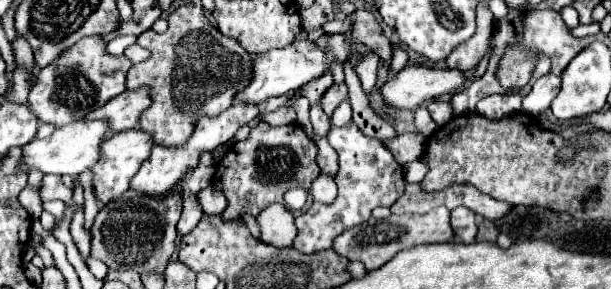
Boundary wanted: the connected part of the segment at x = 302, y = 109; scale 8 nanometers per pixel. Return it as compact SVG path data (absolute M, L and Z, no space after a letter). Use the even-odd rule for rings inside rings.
M300 96L300 98L292 104L292 108L294 108L296 114L298 114L298 124L304 128L304 132L308 132L310 138L314 138L314 136L312 136L312 124L310 124L310 120L308 120L308 110L310 110L308 98Z

